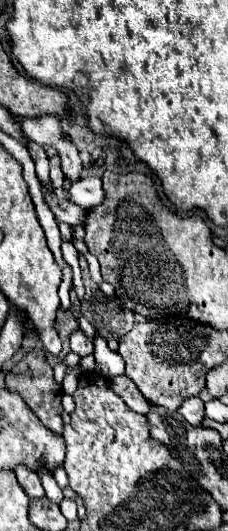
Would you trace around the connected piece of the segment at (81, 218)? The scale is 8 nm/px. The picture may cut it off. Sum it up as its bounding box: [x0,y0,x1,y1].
[44,192,88,226]

